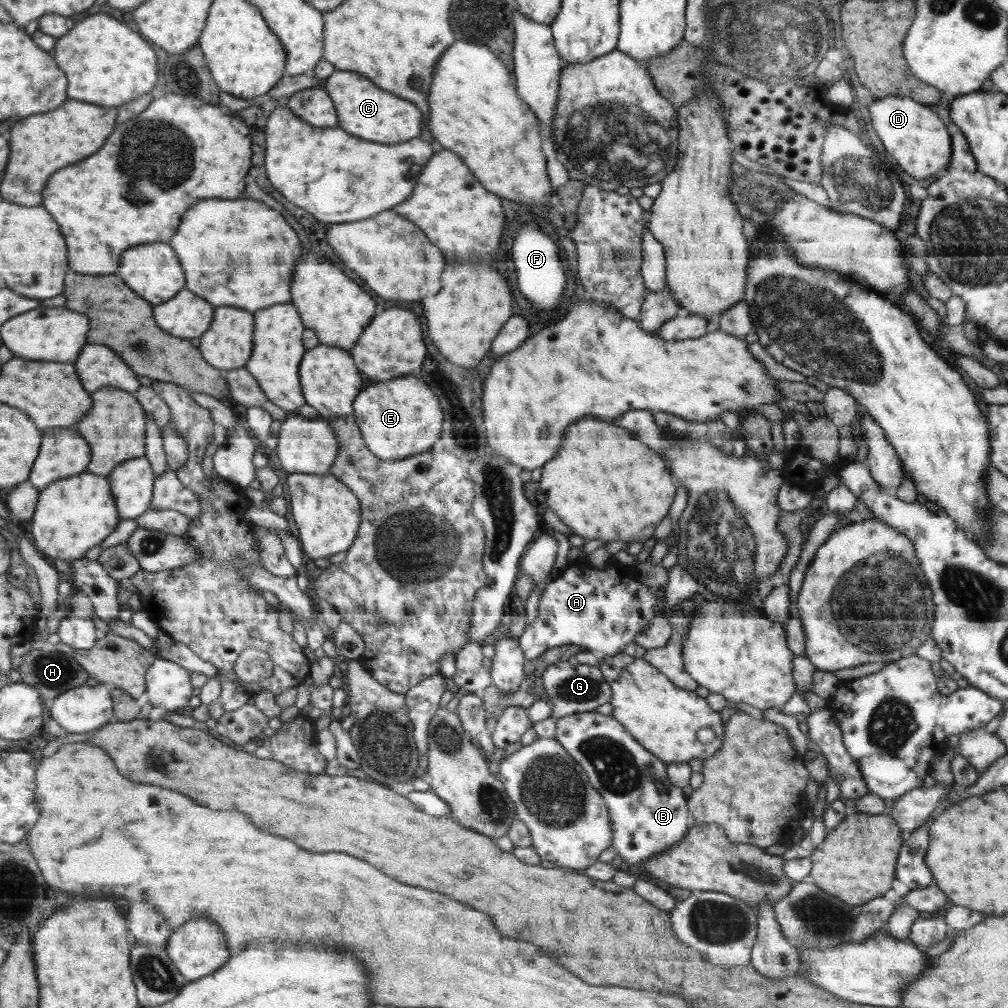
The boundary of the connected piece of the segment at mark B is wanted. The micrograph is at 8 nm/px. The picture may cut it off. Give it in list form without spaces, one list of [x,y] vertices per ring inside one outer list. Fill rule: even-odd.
[[[595,710],[562,717],[557,720],[555,739],[584,771],[588,770],[591,786],[608,798],[612,818],[616,818],[614,850],[627,866],[638,866],[687,836],[695,819],[686,810],[686,796],[682,790],[670,790],[666,764],[642,746],[619,720]]]

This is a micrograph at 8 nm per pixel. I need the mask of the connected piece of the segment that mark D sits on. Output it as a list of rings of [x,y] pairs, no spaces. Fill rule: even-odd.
[[[890,95],[876,99],[869,105],[872,126],[878,138],[904,172],[914,178],[938,176],[951,164],[954,142],[950,142],[950,134],[946,132],[944,122],[930,108],[922,106],[915,99]]]

